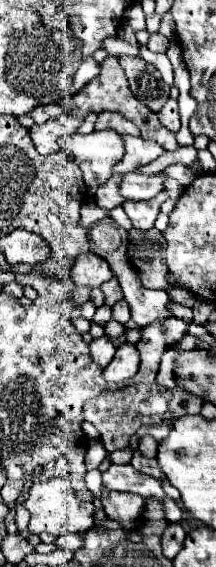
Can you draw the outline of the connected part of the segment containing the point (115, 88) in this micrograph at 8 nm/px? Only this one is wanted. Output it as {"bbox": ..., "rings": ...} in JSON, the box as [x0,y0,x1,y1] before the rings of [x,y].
{"bbox":[58,56,174,150],"rings":[[[108,56],[102,64],[100,64],[100,76],[94,78],[90,84],[86,84],[86,88],[82,88],[78,94],[70,96],[70,98],[62,98],[58,102],[64,112],[72,114],[72,116],[78,116],[78,118],[86,118],[90,112],[104,112],[104,110],[112,110],[112,112],[120,112],[124,114],[128,120],[132,120],[140,130],[142,130],[142,138],[144,140],[154,140],[158,142],[160,146],[164,146],[166,150],[174,150],[174,134],[170,134],[158,120],[158,116],[154,112],[150,112],[144,104],[138,104],[138,100],[130,94],[130,88],[128,88],[128,80],[122,72],[122,66],[118,62],[118,58],[114,56]]]}

